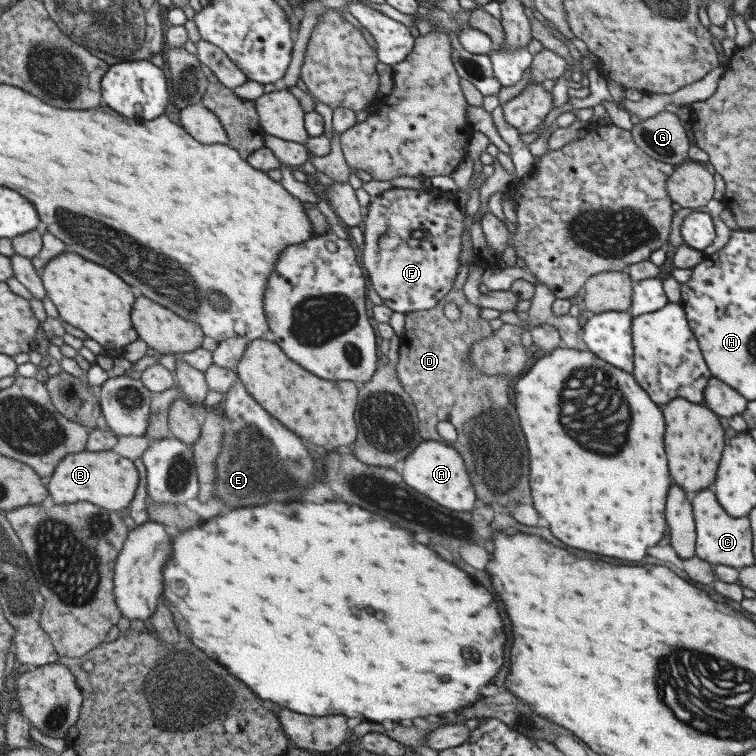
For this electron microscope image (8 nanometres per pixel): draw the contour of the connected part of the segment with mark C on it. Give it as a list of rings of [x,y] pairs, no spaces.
[[[711,488],[697,491],[691,500],[691,514],[695,530],[695,556],[709,562],[741,569],[754,564],[752,534],[749,521],[745,517],[728,516],[719,506]]]

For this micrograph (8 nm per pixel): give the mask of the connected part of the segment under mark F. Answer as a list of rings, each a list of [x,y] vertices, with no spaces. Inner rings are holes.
[[[392,187],[383,193],[370,198],[367,206],[367,214],[362,219],[363,249],[361,250],[361,266],[367,272],[369,284],[381,298],[383,304],[393,313],[405,313],[427,310],[442,299],[453,286],[453,280],[459,270],[459,252],[461,252],[461,231],[463,228],[463,217],[455,202],[455,198],[446,201],[439,198],[435,188],[429,194],[426,191]],[[415,230],[426,234],[417,238],[413,235]]]

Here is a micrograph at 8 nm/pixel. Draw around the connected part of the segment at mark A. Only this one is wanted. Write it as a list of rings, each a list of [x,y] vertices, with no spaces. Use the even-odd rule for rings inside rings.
[[[427,440],[421,442],[407,458],[402,459],[403,466],[401,466],[401,478],[403,482],[417,490],[419,494],[431,498],[433,502],[441,504],[444,508],[451,508],[451,510],[472,510],[476,496],[473,494],[474,490],[467,476],[463,462],[459,458],[459,454],[445,446],[439,444],[439,441]]]

